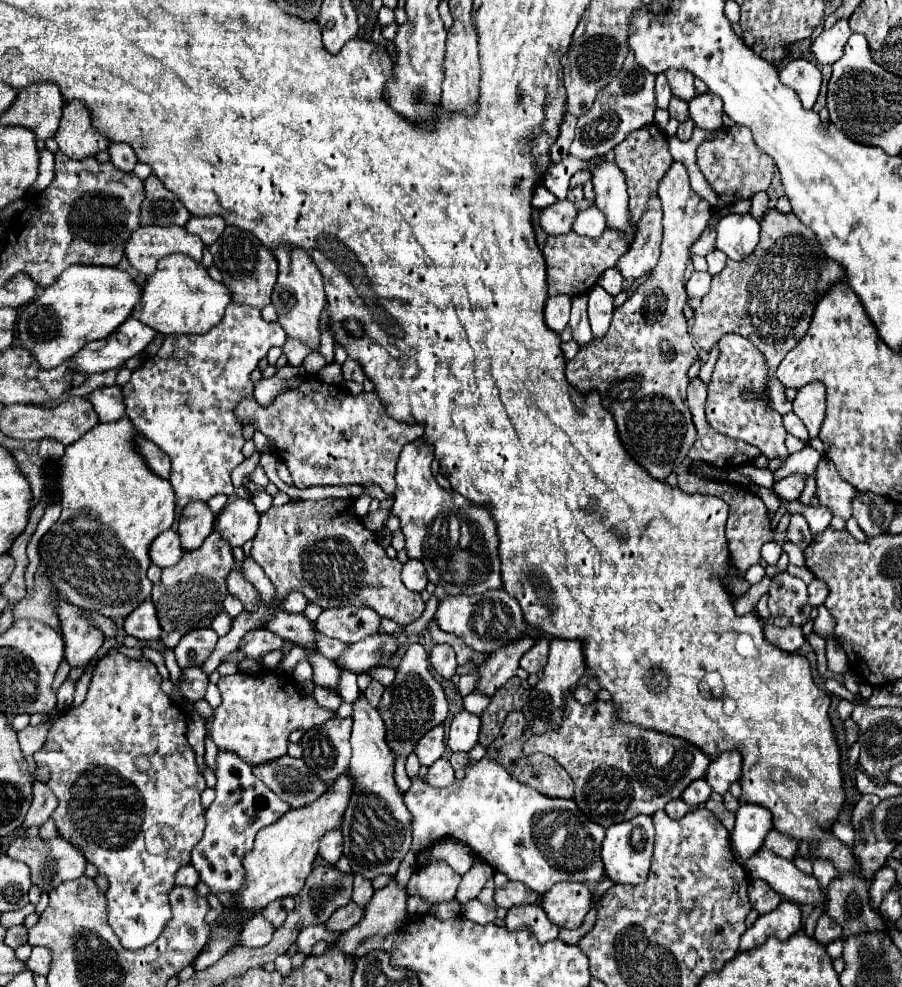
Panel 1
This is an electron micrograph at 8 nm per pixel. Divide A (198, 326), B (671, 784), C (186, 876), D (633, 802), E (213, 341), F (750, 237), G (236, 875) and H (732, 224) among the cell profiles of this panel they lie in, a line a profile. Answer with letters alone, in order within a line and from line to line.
A
B D
C
E
F H
G

